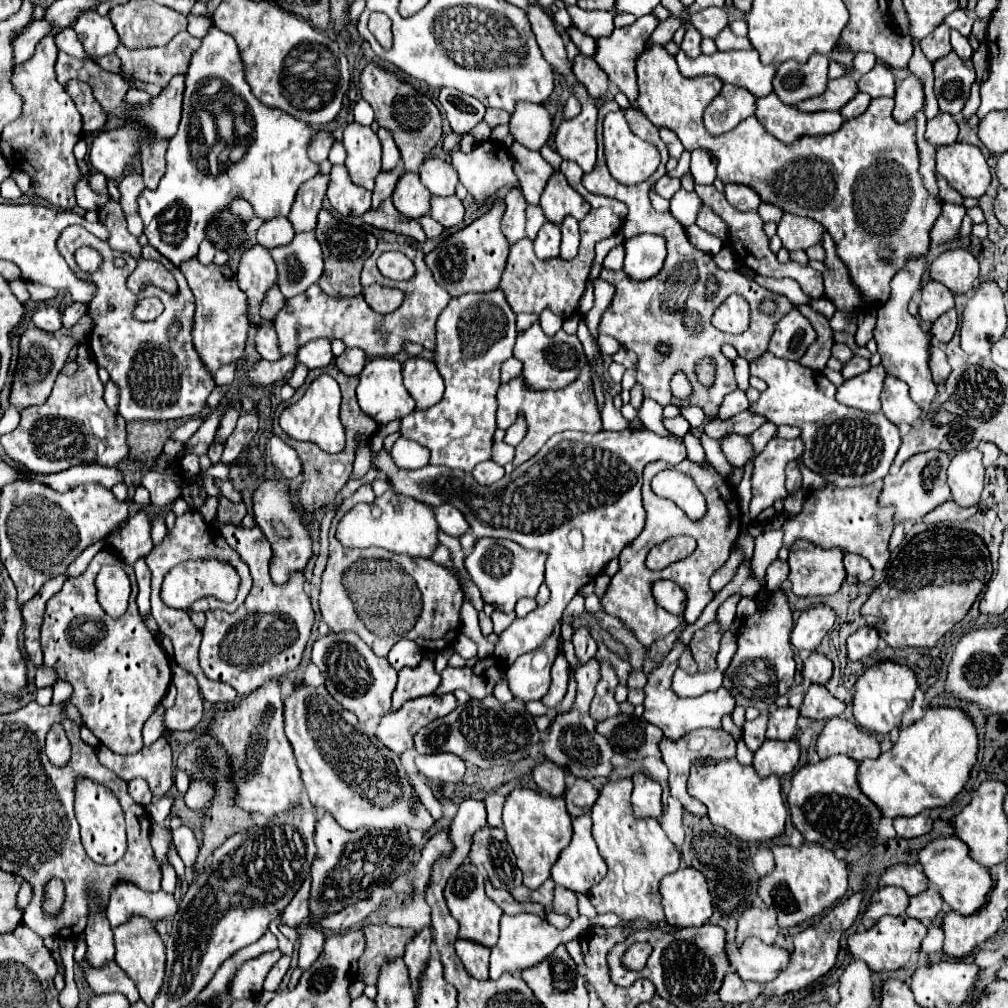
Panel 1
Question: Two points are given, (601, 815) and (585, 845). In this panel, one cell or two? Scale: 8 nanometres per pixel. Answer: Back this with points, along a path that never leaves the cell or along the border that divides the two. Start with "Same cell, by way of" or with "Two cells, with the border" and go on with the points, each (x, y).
Two cells, with the border (587, 894), (594, 885), (597, 885), (604, 879), (607, 873), (606, 862), (600, 855), (596, 840), (592, 835), (591, 814)

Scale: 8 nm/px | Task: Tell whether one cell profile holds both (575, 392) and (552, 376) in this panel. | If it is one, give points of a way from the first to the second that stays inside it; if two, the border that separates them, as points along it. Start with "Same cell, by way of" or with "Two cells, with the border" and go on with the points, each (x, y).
Two cells, with the border (522, 374), (525, 377), (526, 385), (532, 387), (532, 389), (560, 390), (573, 383), (587, 364)

